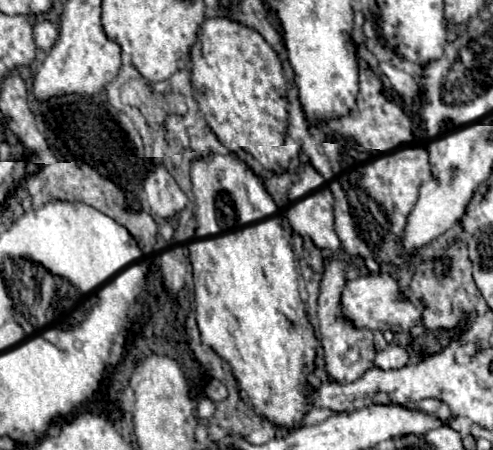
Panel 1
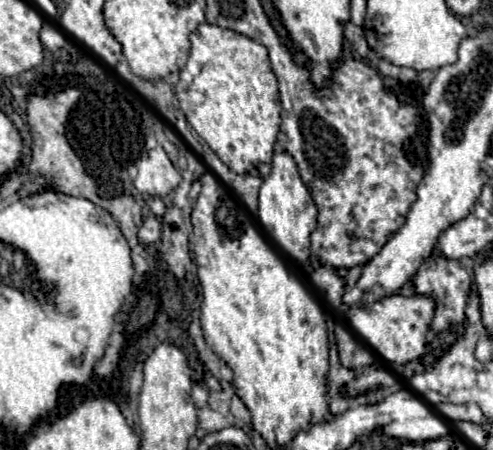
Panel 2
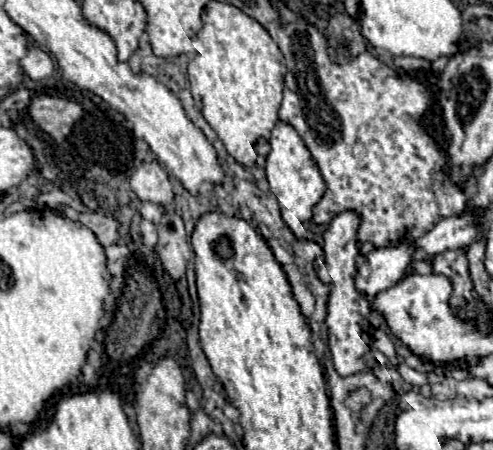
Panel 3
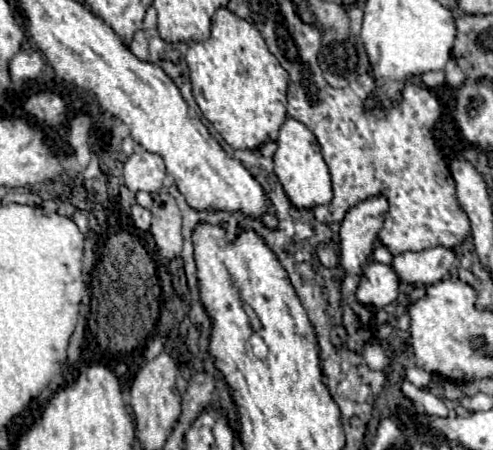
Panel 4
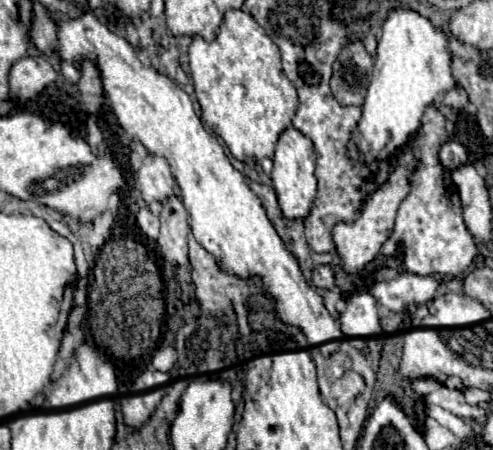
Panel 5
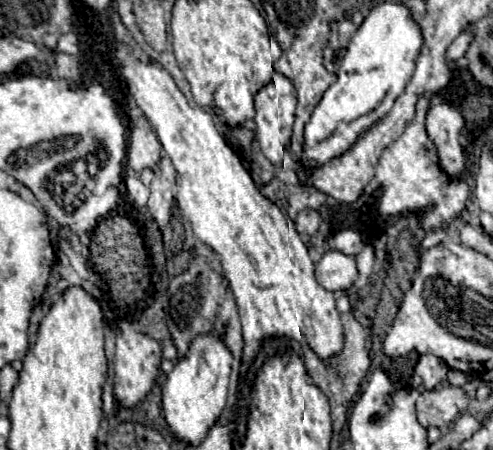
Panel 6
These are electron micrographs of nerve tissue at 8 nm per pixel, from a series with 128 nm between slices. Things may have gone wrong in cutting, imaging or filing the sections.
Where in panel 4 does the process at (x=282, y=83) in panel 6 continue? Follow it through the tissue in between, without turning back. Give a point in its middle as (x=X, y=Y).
(x=301, y=168)

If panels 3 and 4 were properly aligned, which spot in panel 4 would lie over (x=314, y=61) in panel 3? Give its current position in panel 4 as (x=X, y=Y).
(x=315, y=72)

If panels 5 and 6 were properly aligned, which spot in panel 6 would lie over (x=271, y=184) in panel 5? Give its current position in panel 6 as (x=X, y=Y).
(x=254, y=152)

